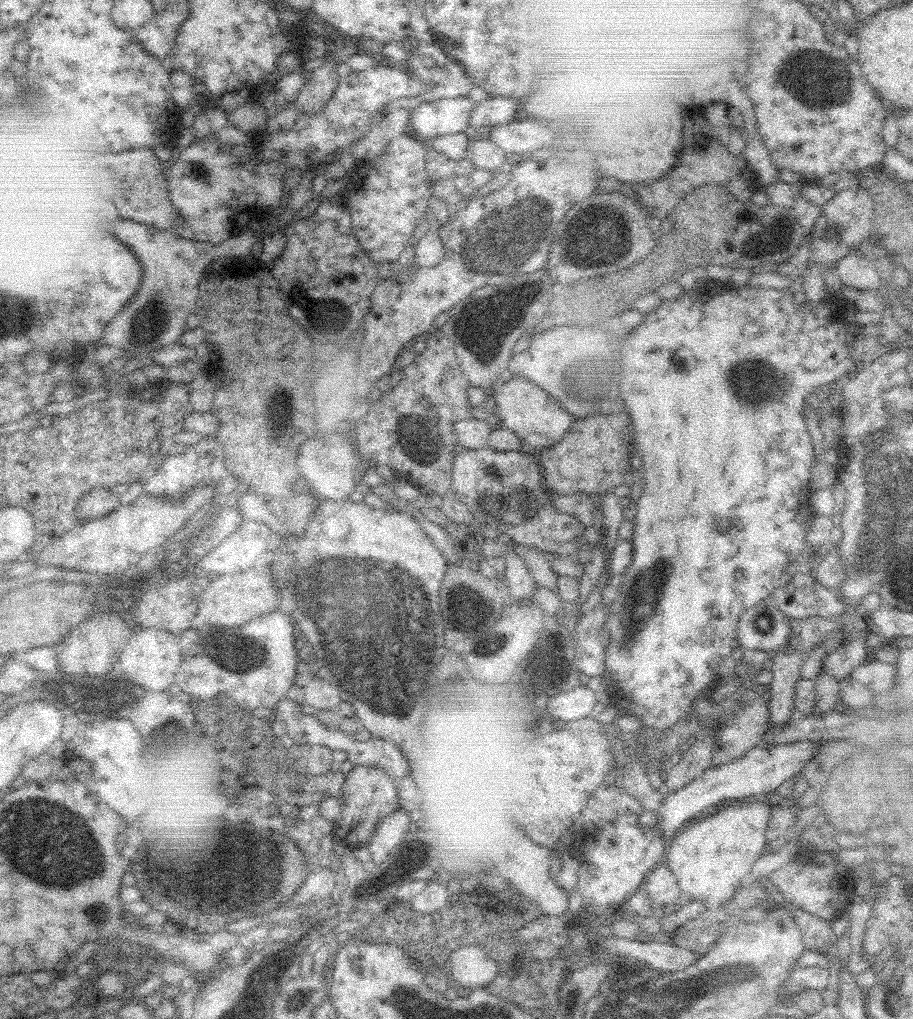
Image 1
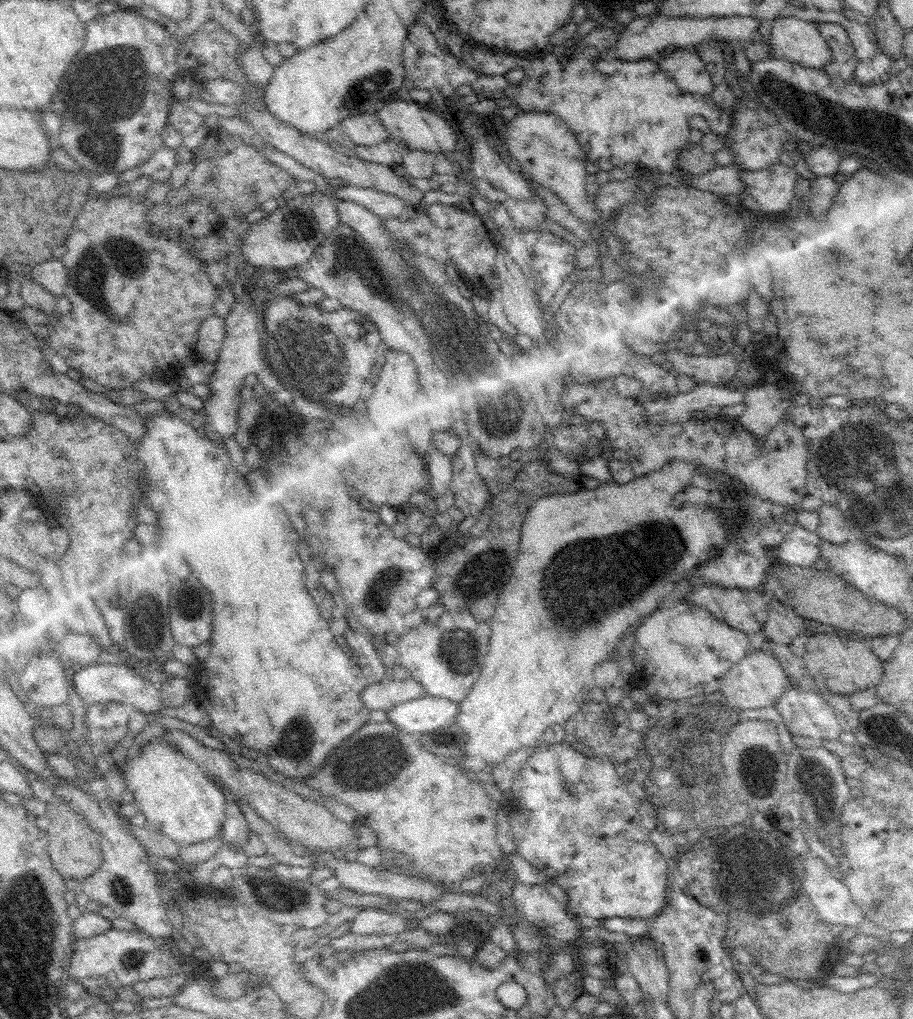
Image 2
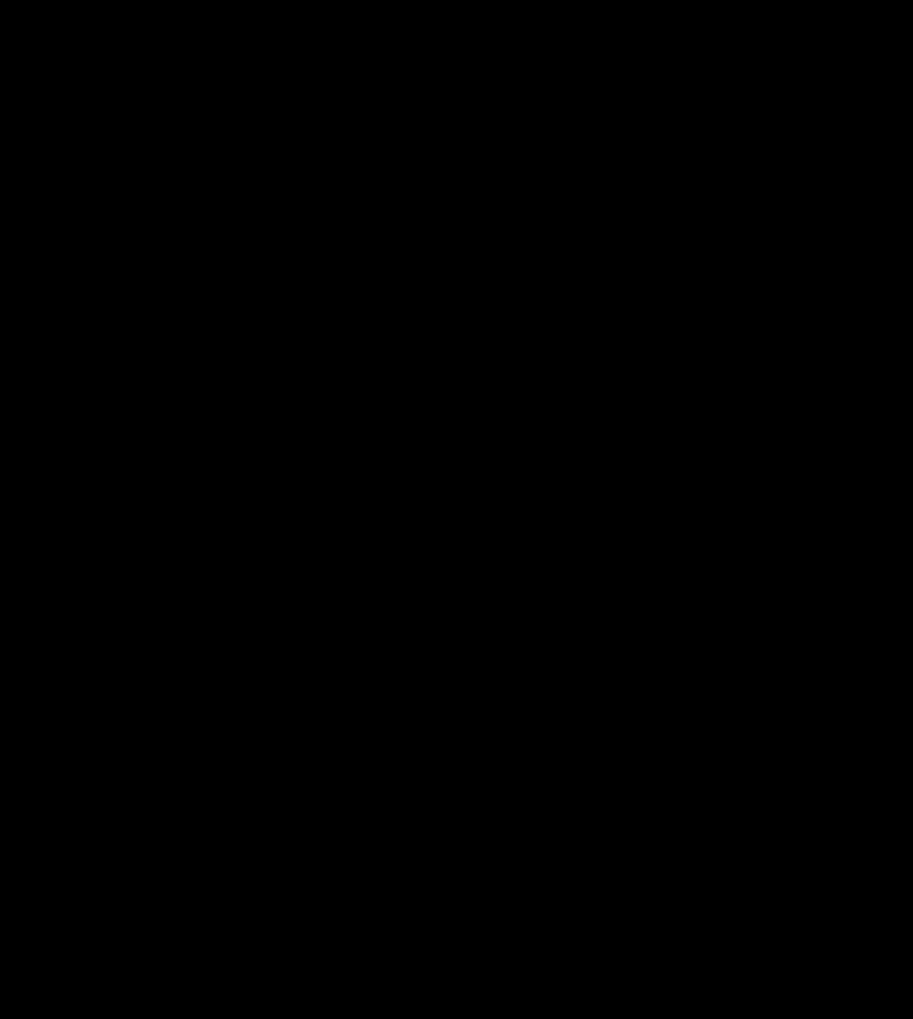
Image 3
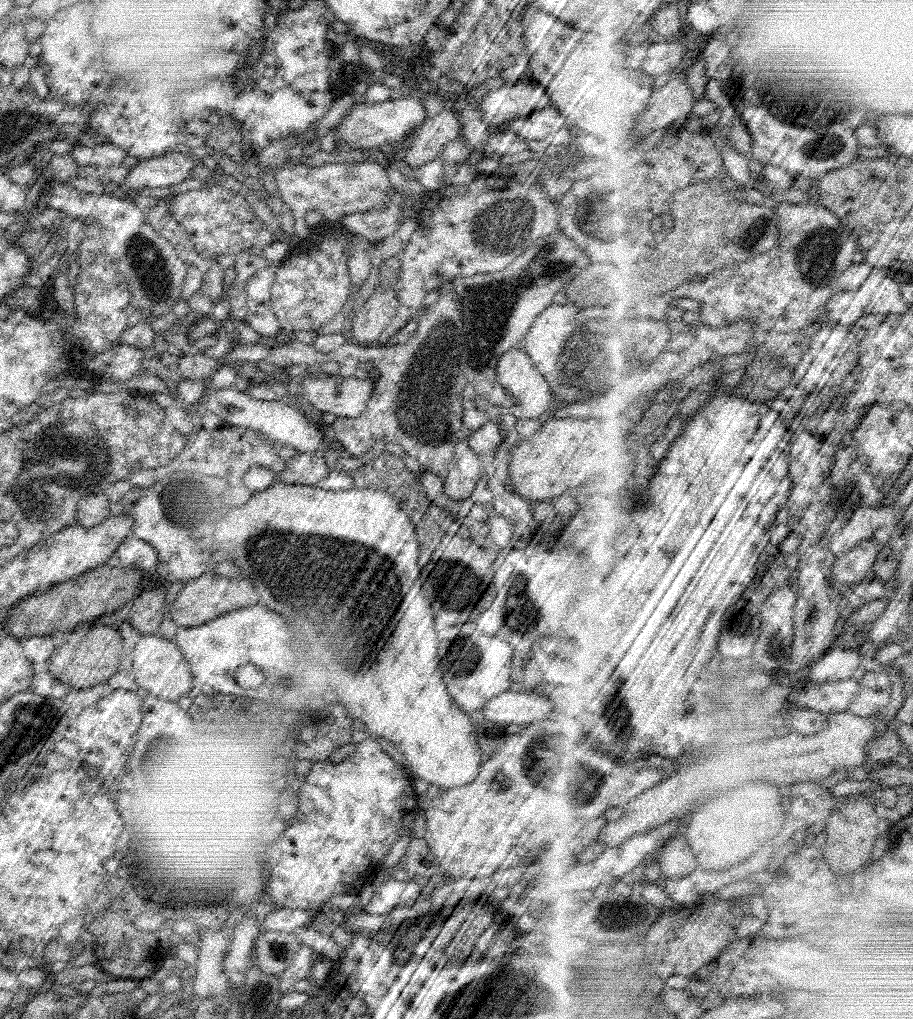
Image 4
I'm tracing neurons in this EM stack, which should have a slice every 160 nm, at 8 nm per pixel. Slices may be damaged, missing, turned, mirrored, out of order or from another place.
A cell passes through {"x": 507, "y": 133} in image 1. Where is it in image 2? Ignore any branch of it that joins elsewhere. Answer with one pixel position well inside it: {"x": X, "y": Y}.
{"x": 364, "y": 130}

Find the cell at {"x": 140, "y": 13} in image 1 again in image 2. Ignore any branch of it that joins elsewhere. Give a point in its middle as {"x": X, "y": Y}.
{"x": 798, "y": 39}

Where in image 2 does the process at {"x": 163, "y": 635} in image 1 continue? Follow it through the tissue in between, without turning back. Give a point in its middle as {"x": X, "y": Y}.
{"x": 758, "y": 682}

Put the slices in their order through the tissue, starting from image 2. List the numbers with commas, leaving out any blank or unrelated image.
2, 4, 1

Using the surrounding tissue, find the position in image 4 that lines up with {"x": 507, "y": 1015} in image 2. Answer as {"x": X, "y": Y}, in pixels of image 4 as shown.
{"x": 414, "y": 1011}

